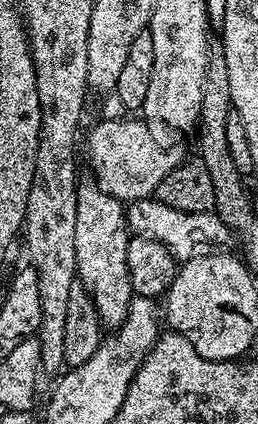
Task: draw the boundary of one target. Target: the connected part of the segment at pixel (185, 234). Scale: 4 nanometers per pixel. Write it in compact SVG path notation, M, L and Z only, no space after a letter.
M155 197L141 198L127 207L127 229L133 235L148 237L150 240L161 242L180 264L188 263L191 258L203 258L211 255L219 246L224 246L234 238L233 233L215 212L195 214L182 212L178 208L170 208L156 201Z

